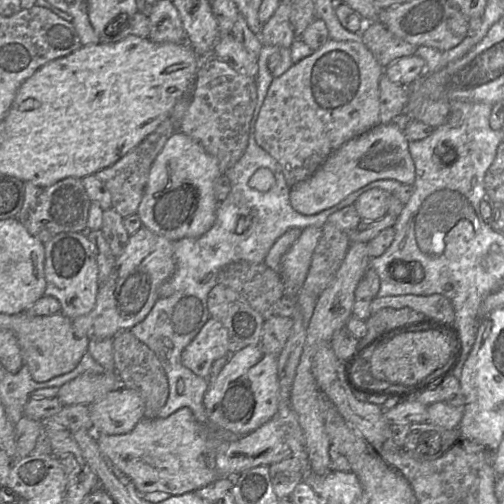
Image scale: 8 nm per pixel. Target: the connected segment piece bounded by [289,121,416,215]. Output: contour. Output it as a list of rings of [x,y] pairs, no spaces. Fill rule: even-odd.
[[[393,122],[379,123],[335,150],[309,178],[290,188],[290,203],[303,215],[313,215],[334,207],[350,194],[381,179],[397,180],[413,186],[416,169],[408,140]]]

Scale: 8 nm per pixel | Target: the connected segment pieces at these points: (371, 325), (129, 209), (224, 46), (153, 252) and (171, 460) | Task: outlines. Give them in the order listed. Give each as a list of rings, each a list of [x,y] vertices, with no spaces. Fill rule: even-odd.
[[[384,308],[378,312],[371,314],[366,320],[367,335],[360,340],[360,343],[369,343],[376,335],[386,329],[390,329],[411,321],[415,321],[425,317],[411,308]]]
[[[171,118],[162,122],[154,132],[149,134],[130,152],[120,158],[113,165],[95,173],[95,176],[106,186],[111,195],[112,209],[123,218],[137,213],[142,200],[151,166],[156,156],[163,149],[167,140],[177,131]]]
[[[220,35],[213,56],[227,63],[240,74],[256,78],[258,75],[258,56],[248,51],[233,35]]]
[[[141,227],[131,234],[123,253],[116,257],[114,269],[106,280],[99,284],[94,308],[85,315],[71,319],[75,330],[89,339],[113,338],[118,332],[130,330],[141,322],[159,298],[159,287],[169,281],[175,271],[173,242],[146,227]]]
[[[187,407],[165,418],[143,418],[125,434],[98,434],[96,441],[102,454],[130,478],[142,495],[154,491],[182,495],[220,478],[210,466],[211,451],[220,442],[208,436]]]

